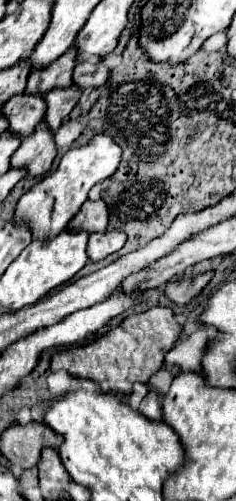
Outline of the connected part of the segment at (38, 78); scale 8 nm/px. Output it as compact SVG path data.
M72 45L62 57L50 63L44 69L34 69L28 77L26 93L48 93L54 87L68 87L72 85L72 71L76 67L78 49Z

